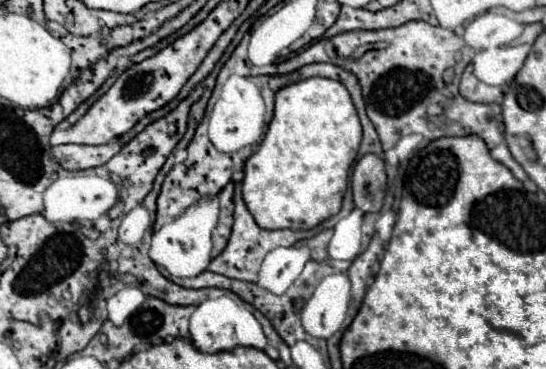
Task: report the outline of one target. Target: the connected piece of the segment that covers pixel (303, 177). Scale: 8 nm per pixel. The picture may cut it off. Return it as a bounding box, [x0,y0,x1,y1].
[243,77,361,231]

